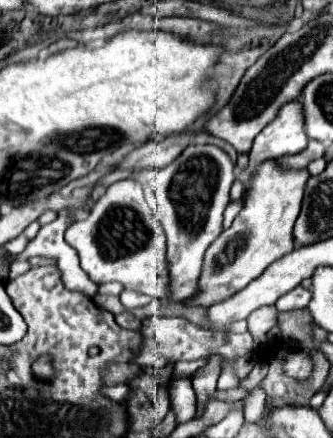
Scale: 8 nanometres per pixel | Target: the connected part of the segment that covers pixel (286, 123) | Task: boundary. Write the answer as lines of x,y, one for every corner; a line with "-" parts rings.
292,101
286,103
276,119
268,123
254,139
250,149
248,166
237,176
237,180
248,183
255,168
266,157
280,157
280,155
294,155
304,151
308,137
304,133
304,115
302,103

